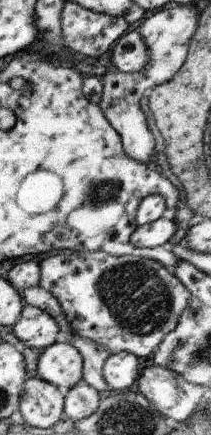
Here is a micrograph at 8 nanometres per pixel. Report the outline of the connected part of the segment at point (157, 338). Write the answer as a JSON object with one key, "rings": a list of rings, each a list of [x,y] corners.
{"rings":[[[101,250],[66,251],[66,253],[58,253],[58,255],[45,257],[39,265],[40,271],[42,271],[40,286],[43,289],[46,289],[46,291],[58,301],[60,309],[62,309],[62,313],[64,313],[64,317],[66,317],[66,321],[68,321],[70,327],[72,327],[72,335],[76,333],[76,335],[80,335],[80,337],[84,337],[84,339],[88,339],[88,341],[94,341],[94,343],[102,345],[105,353],[118,354],[127,352],[134,355],[136,358],[148,357],[149,355],[154,354],[157,348],[162,344],[162,341],[165,340],[166,335],[176,328],[180,315],[182,315],[184,309],[188,307],[188,303],[190,303],[190,291],[182,285],[180,279],[178,279],[172,271],[162,265],[162,263],[152,259],[142,258],[131,254],[121,257],[112,257],[112,255],[108,255],[108,253]]]}

